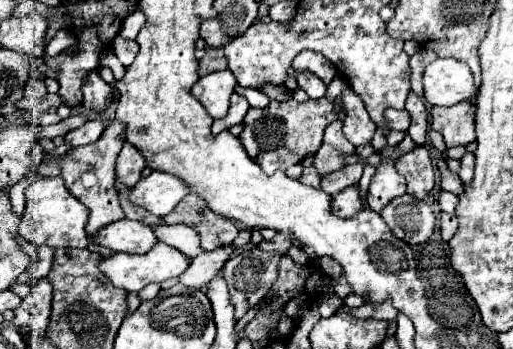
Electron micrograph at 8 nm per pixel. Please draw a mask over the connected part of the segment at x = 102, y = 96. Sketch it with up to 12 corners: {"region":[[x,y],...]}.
{"region":[[95,72],[83,86],[83,106],[103,112],[111,86]]}

